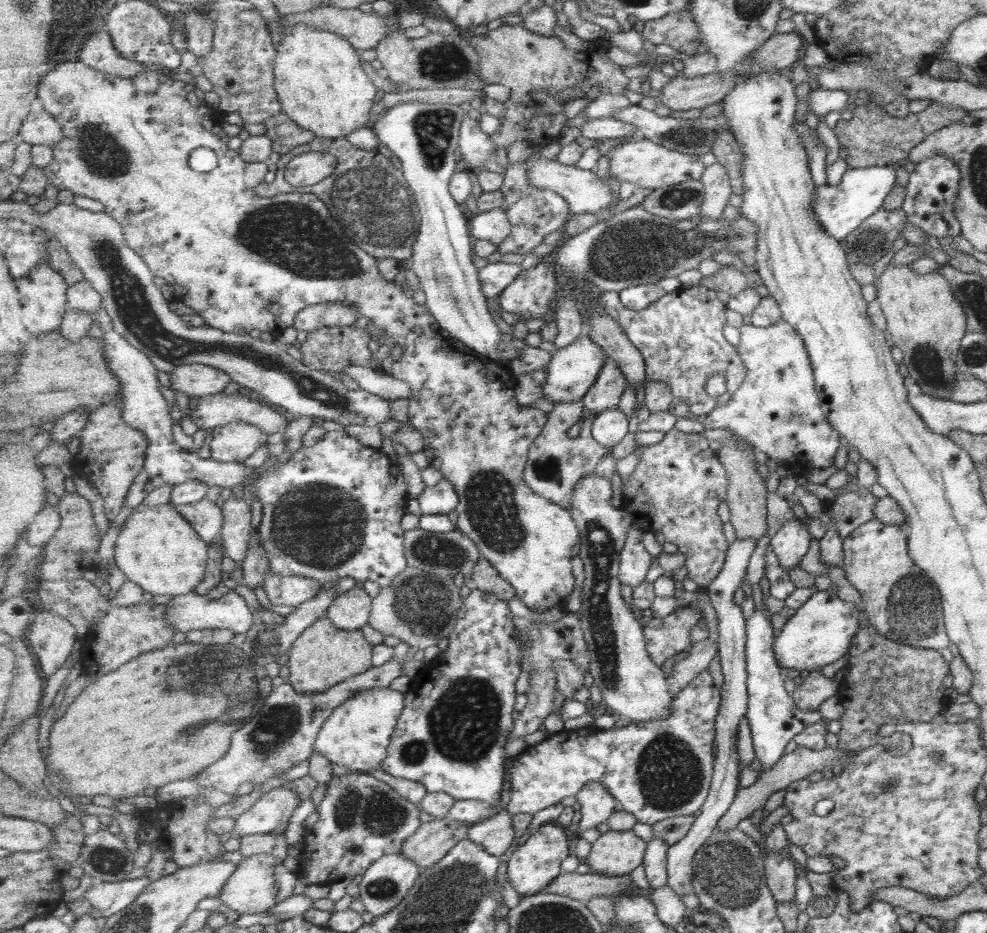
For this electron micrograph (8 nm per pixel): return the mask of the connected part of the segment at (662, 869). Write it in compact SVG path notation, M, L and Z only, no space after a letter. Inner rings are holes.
M654 837L649 842L649 850L645 856L645 870L653 889L669 884L669 845L664 839Z

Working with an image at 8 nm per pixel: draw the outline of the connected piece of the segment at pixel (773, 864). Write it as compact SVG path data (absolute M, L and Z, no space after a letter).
M779 853L765 854L765 877L767 887L776 901L794 902L795 880L797 877L795 861Z

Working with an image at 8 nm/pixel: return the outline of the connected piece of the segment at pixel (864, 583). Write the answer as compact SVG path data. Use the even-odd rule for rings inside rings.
M873 518L855 528L843 542L844 560L842 568L852 586L860 593L862 613L878 634L890 640L918 648L940 651L948 648L951 640L945 631L941 594L932 579L910 558L907 549L907 533L899 525L884 524Z

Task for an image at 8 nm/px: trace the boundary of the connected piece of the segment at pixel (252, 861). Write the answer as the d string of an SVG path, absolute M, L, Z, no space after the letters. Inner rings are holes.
M255 854L246 857L245 861L238 865L220 899L241 914L255 915L273 910L282 901L282 890L277 883L277 866L282 864L282 861L280 856L273 854Z

